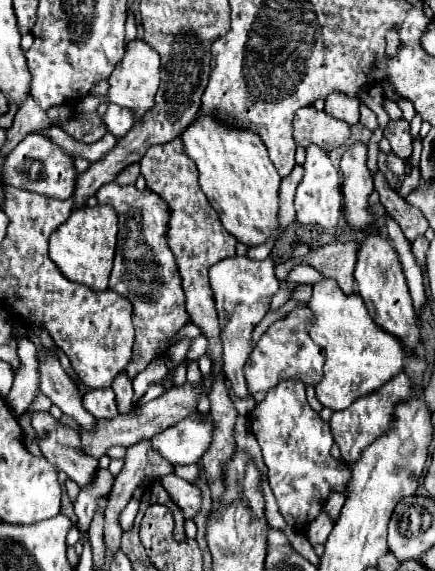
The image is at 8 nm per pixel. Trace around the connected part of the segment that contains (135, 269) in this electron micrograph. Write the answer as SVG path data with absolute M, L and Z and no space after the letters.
M116 181L100 187L100 191L96 191L96 199L98 203L112 205L118 213L120 231L108 287L132 303L136 341L134 355L126 371L128 377L134 379L154 357L158 357L158 349L164 347L166 337L174 335L188 321L176 259L166 243L166 219L170 219L170 211L166 211L162 197L154 195L150 189L138 191L134 185L122 187Z

